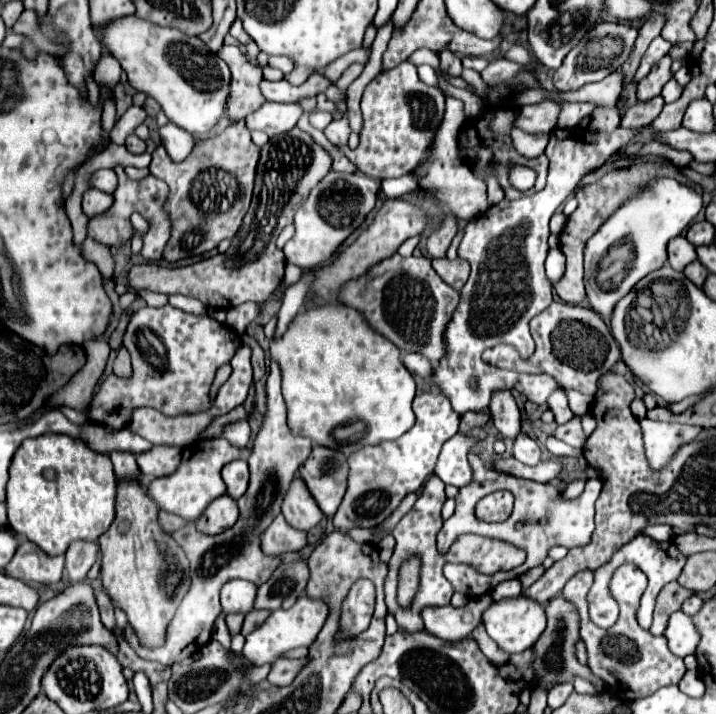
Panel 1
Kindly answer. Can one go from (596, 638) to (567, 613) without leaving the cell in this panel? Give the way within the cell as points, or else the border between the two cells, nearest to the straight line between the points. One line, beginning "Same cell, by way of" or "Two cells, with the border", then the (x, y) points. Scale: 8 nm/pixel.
Two cells, with the border (561, 593), (566, 599), (573, 601), (576, 604), (576, 607), (578, 608), (579, 616), (581, 619), (581, 640)

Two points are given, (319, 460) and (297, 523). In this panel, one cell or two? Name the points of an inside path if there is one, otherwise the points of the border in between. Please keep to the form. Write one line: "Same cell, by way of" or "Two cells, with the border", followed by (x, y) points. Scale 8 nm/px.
Two cells, with the border (298, 475), (301, 476), (303, 482), (306, 482), (307, 490), (310, 490), (312, 497), (314, 497), (318, 507), (324, 512), (325, 516)

